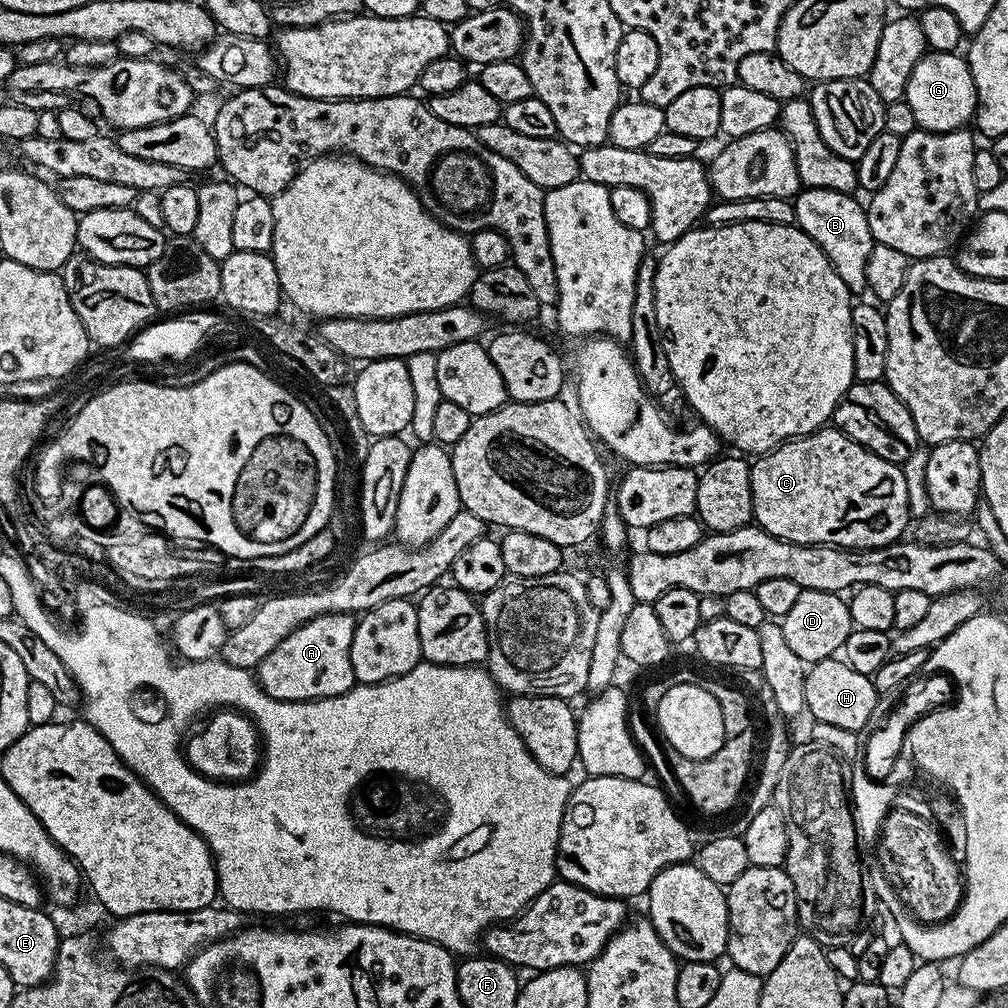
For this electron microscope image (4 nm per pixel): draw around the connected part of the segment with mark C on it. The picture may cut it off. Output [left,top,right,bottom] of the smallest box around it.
[752,426,910,548]

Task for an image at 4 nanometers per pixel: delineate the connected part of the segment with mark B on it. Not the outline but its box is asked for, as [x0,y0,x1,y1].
[795,188,874,292]

